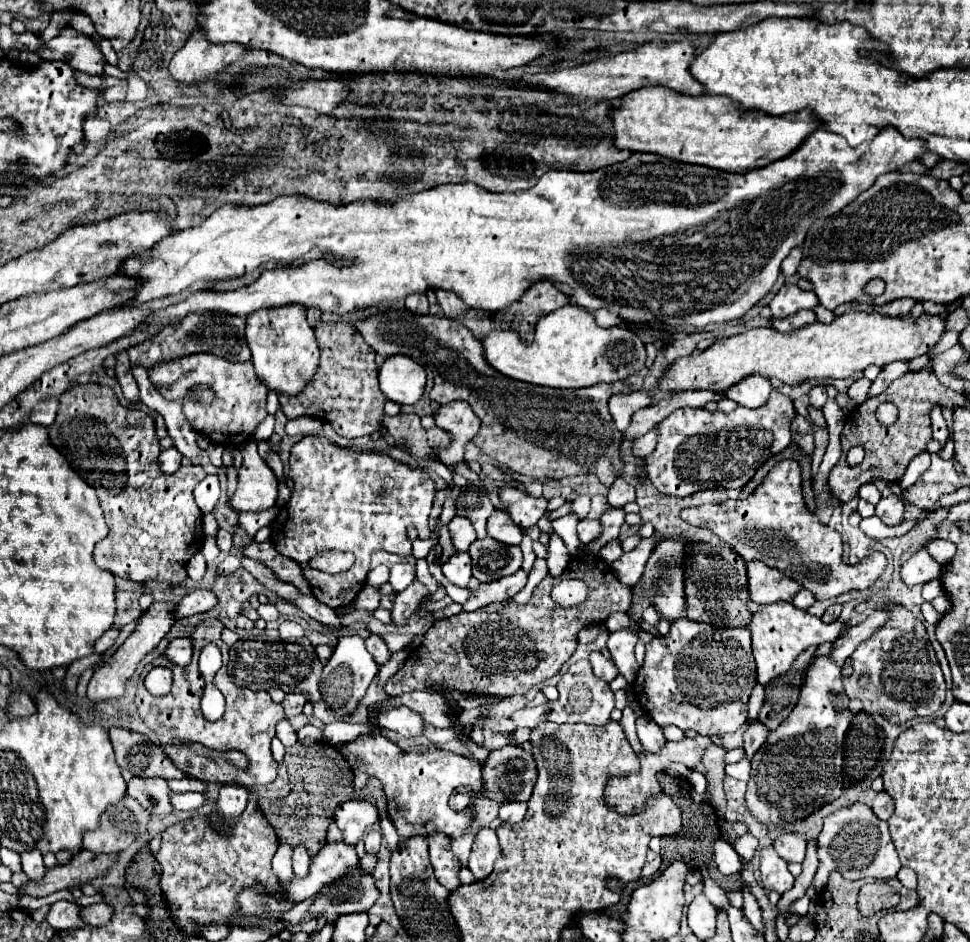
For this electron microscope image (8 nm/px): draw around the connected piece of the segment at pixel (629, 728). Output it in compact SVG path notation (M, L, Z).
M629 703L625 706L625 710L622 711L621 718L621 726L625 728L623 732L625 732L625 736L627 736L627 740L629 740L629 744L633 746L633 750L637 750L637 752L641 752L643 748L639 746L639 742L637 742L637 734L635 734L635 714L633 714L633 710L631 710Z

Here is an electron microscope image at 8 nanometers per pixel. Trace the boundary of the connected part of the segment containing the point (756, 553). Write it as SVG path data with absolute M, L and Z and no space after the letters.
M781 460L775 464L745 500L685 508L681 518L693 526L709 528L743 560L759 560L779 572L789 570L787 576L807 588L815 600L835 598L849 590L865 590L881 576L887 564L885 556L879 552L873 552L855 566L841 560L843 540L837 530L821 524L819 518L807 510L801 492L801 470L795 460Z

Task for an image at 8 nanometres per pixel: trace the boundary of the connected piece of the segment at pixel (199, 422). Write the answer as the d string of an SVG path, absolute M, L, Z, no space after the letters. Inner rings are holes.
M191 354L177 360L159 362L147 372L151 384L161 392L161 396L167 400L183 400L183 412L191 422L191 426L199 434L211 438L217 444L239 446L241 442L249 440L257 424L267 416L265 410L267 386L257 378L251 362L233 364L215 354ZM203 386L211 388L215 394L215 400L211 404L203 404L187 398L189 392L199 390Z

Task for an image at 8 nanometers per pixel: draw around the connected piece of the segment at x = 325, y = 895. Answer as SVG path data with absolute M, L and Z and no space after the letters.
M357 864L347 870L347 874L339 880L329 882L323 886L309 906L311 918L323 916L327 924L335 926L337 918L343 914L359 914L367 912L379 898L379 890L375 886L373 874L363 872L363 868Z

